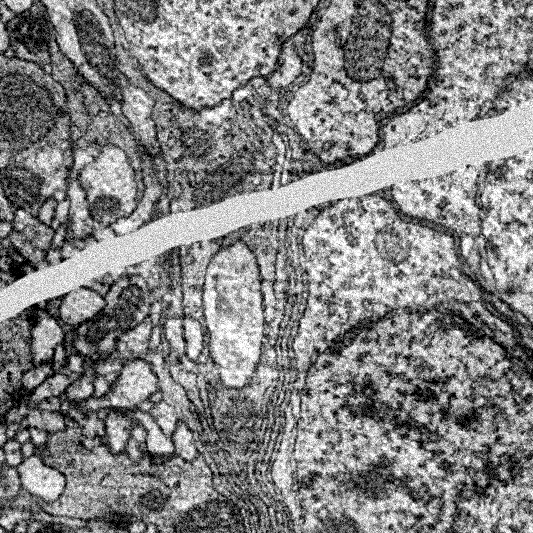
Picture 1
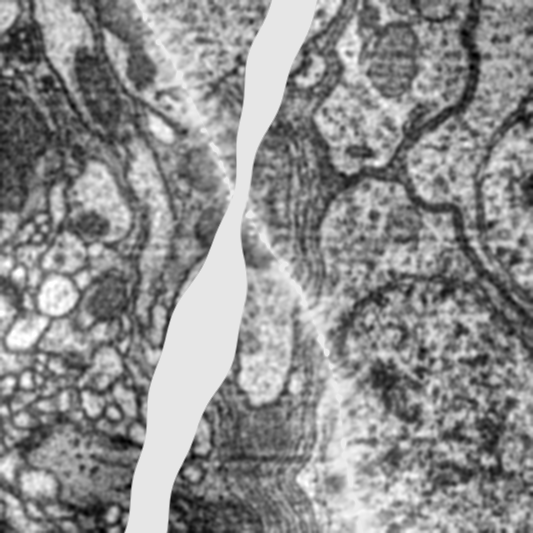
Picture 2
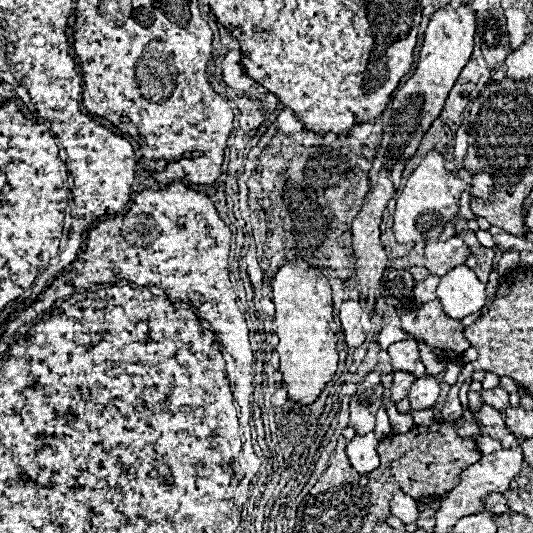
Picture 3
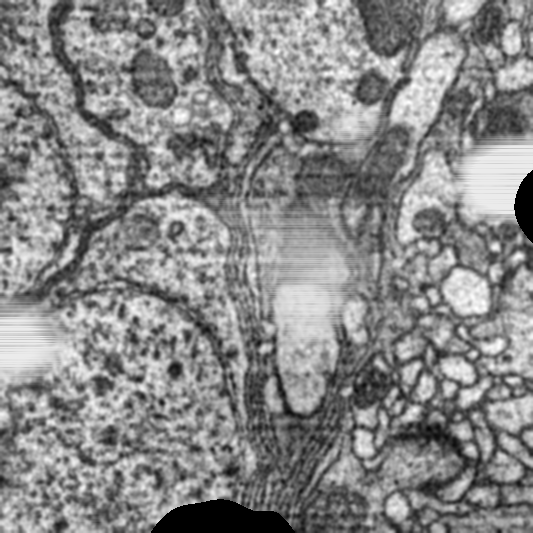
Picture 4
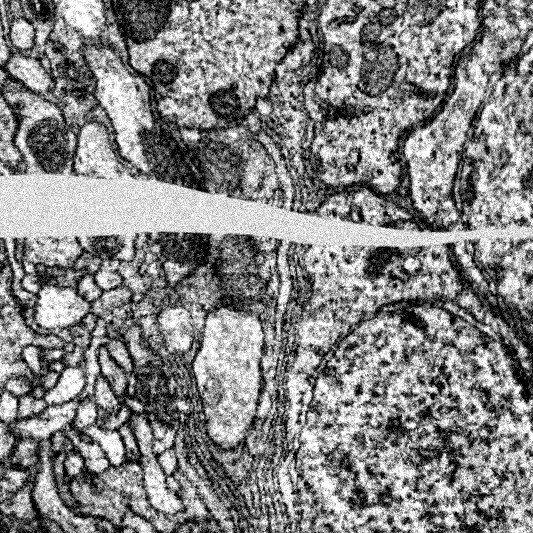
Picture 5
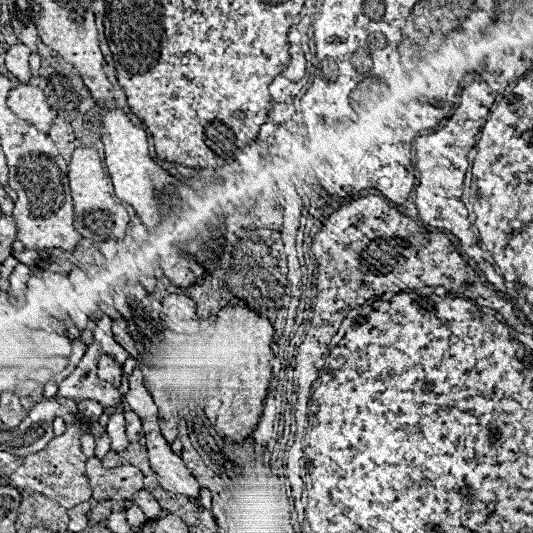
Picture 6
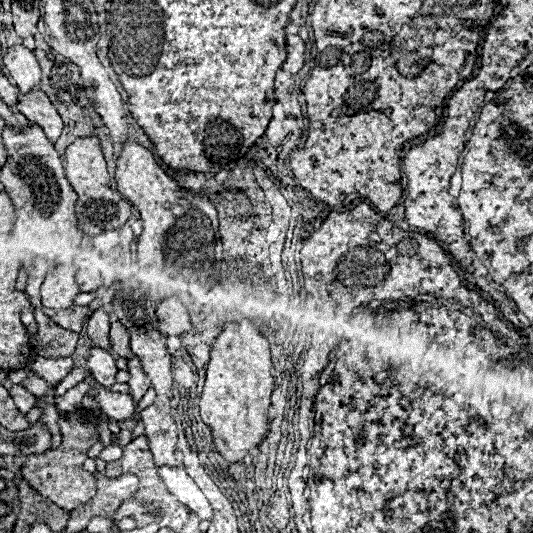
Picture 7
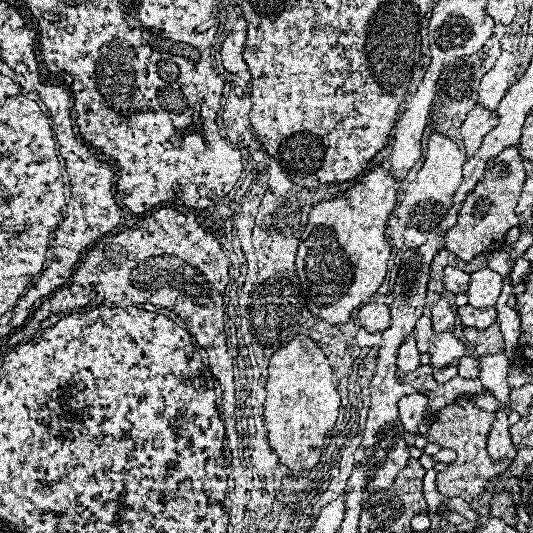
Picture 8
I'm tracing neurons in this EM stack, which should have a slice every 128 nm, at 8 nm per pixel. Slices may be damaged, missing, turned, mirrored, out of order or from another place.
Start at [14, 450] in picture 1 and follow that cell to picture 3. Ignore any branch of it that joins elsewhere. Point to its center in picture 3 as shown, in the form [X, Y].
[492, 474]

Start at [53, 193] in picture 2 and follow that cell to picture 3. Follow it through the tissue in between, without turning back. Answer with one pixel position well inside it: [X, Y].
[460, 146]

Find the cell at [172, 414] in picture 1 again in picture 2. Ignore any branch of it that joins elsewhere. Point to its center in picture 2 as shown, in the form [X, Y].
[127, 399]

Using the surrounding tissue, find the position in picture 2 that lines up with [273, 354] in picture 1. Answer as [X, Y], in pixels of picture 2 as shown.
[305, 356]

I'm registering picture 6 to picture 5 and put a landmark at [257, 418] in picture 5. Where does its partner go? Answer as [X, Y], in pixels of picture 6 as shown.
[264, 398]

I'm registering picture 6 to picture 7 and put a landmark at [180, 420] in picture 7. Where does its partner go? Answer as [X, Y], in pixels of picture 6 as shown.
[180, 415]

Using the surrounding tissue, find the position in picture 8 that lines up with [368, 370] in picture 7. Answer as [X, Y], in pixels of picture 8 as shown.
[171, 370]

